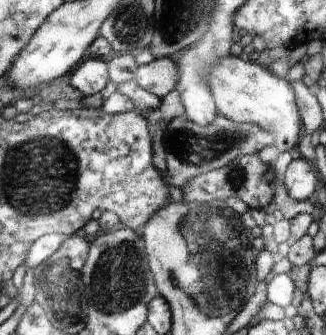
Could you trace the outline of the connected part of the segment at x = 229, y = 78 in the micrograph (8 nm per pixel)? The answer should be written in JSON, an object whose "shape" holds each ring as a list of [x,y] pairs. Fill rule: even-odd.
{"shape":[[[231,55],[218,60],[206,78],[220,115],[233,122],[259,127],[273,137],[277,151],[289,151],[297,145],[301,117],[295,105],[295,93],[283,78],[277,79],[267,69]]]}

